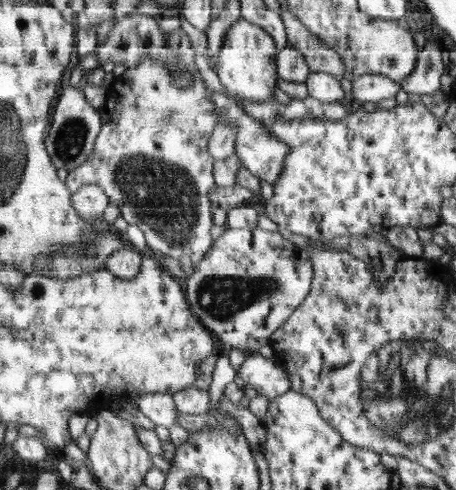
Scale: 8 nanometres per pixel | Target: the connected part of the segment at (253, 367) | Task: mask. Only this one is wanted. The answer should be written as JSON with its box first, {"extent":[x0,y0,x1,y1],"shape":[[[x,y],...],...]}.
{"extent":[239,352,292,401],"shape":[[[257,352],[246,353],[245,361],[239,369],[240,377],[269,401],[292,392],[290,374],[278,368],[272,359],[264,358]]]}

